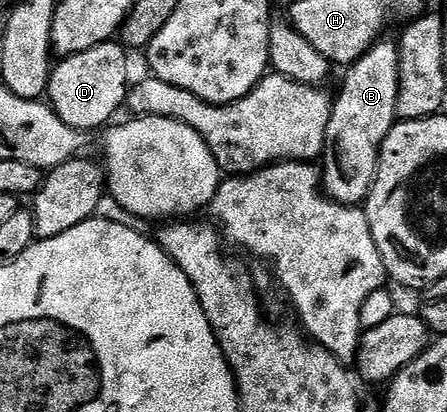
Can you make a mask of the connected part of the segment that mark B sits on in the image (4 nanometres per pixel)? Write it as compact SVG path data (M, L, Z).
M383 39L345 70L342 90L336 93L332 119L326 128L326 147L320 158L326 196L342 205L361 206L370 196L378 160L388 131L399 120L400 63L398 46Z

